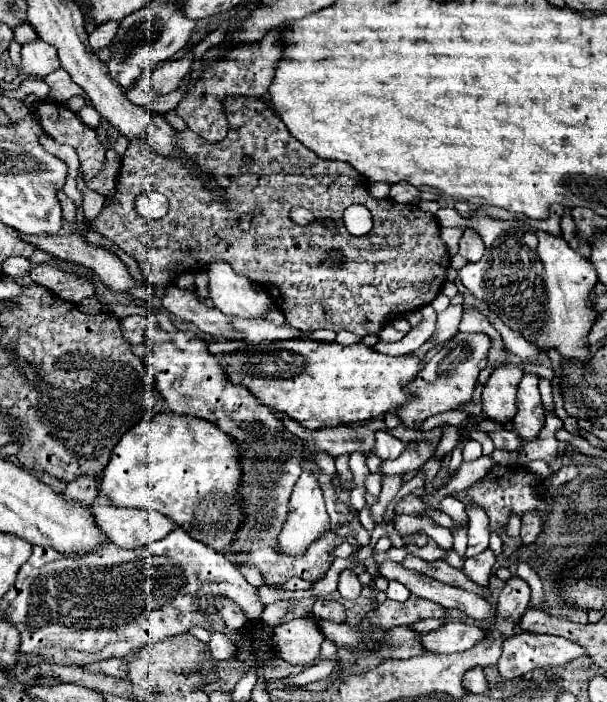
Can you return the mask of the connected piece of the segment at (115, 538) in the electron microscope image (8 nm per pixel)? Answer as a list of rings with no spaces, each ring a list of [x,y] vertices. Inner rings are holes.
[[[96,502],[92,506],[96,524],[106,532],[110,542],[120,548],[142,548],[166,538],[178,526],[164,514],[136,508],[114,508]]]

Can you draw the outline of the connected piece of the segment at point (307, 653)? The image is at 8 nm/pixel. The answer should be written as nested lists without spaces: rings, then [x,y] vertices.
[[[310,616],[294,618],[290,622],[280,624],[274,630],[274,648],[290,664],[308,666],[318,658],[320,644],[324,642],[324,634],[318,628],[318,622]]]

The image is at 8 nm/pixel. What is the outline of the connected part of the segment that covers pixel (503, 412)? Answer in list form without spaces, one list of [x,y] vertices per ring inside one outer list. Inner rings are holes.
[[[516,364],[498,366],[488,378],[482,392],[482,410],[486,418],[508,424],[518,410],[518,384],[524,372]]]

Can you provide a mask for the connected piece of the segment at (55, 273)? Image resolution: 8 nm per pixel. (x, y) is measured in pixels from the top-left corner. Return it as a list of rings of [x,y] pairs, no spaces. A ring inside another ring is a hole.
[[[38,264],[30,270],[30,278],[32,282],[52,290],[56,296],[78,304],[84,298],[94,296],[94,286],[88,278],[80,278],[76,274],[70,272],[62,272],[50,264]]]

